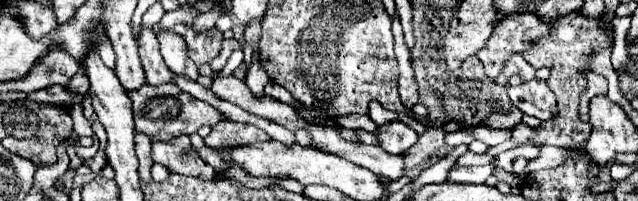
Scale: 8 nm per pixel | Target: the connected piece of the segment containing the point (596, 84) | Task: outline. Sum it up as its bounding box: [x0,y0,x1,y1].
[581,72,607,122]

